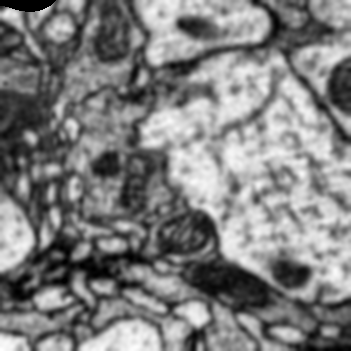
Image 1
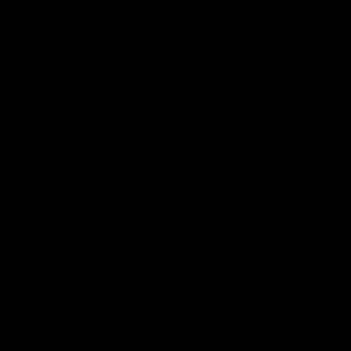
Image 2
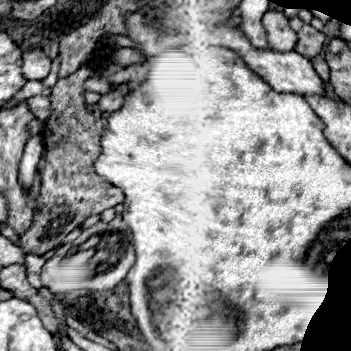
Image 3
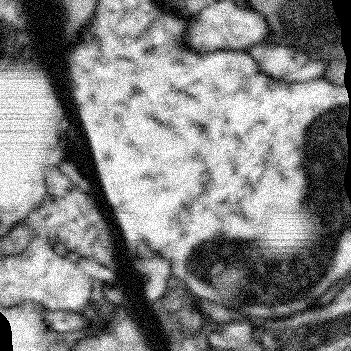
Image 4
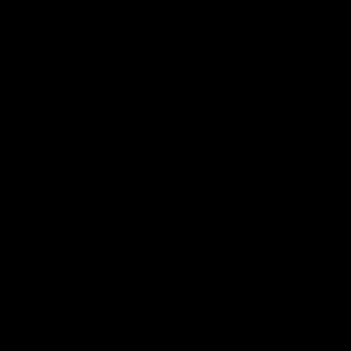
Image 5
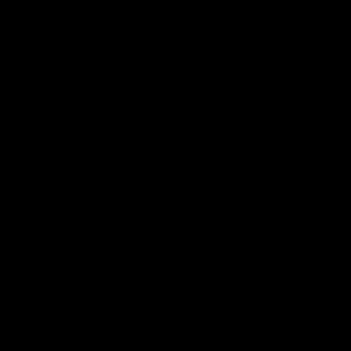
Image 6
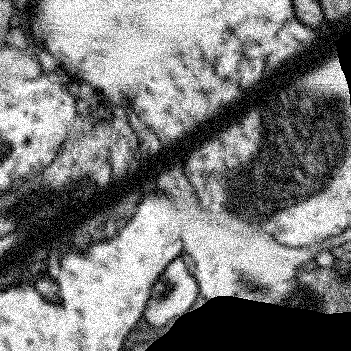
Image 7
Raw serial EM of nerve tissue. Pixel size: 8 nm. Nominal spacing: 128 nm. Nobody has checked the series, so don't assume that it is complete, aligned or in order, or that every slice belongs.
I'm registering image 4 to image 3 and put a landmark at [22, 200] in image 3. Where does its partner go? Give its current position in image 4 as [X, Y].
[91, 238]

